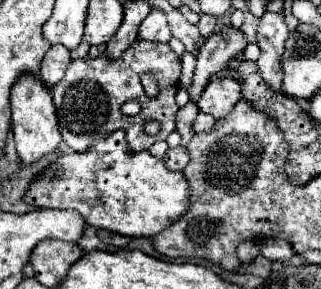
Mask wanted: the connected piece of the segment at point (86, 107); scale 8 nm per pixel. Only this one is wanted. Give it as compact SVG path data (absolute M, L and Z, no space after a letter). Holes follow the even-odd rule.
M136 40L120 58L108 60L106 56L76 60L68 66L66 76L52 88L54 106L58 112L58 124L64 142L74 152L86 152L96 140L110 136L116 130L124 130L130 150L148 150L154 142L166 140L170 132L176 130L176 90L180 78L180 58L170 50L168 44L152 44L146 40ZM142 74L152 74L158 82L158 96L150 98L140 82ZM128 100L140 102L142 110L138 116L124 116L120 106ZM148 122L158 122L160 132L150 136L144 132Z

